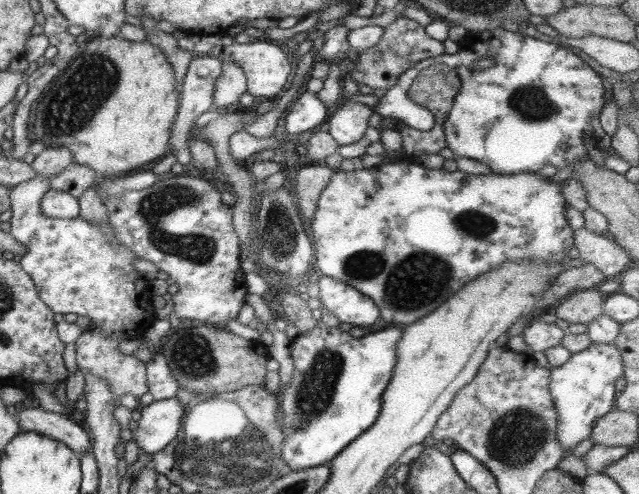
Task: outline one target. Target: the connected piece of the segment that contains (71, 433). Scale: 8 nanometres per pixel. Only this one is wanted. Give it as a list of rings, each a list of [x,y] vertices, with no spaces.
[[[40,405],[25,407],[17,414],[22,432],[36,432],[54,441],[60,441],[75,451],[78,457],[92,449],[93,439],[87,428],[66,415],[44,410]]]

